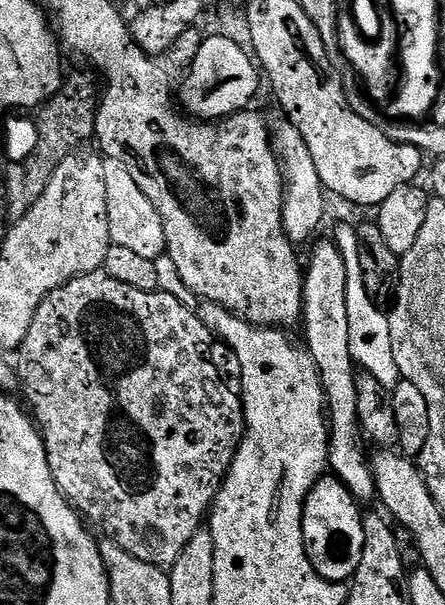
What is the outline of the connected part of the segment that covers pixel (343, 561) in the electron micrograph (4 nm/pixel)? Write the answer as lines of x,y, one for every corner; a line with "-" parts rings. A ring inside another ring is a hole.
326,475
317,480
305,500
301,526
305,553
309,556
309,561
315,567
317,574
324,581
352,582
355,571
359,567
359,559
363,559
365,546
363,509
337,476

